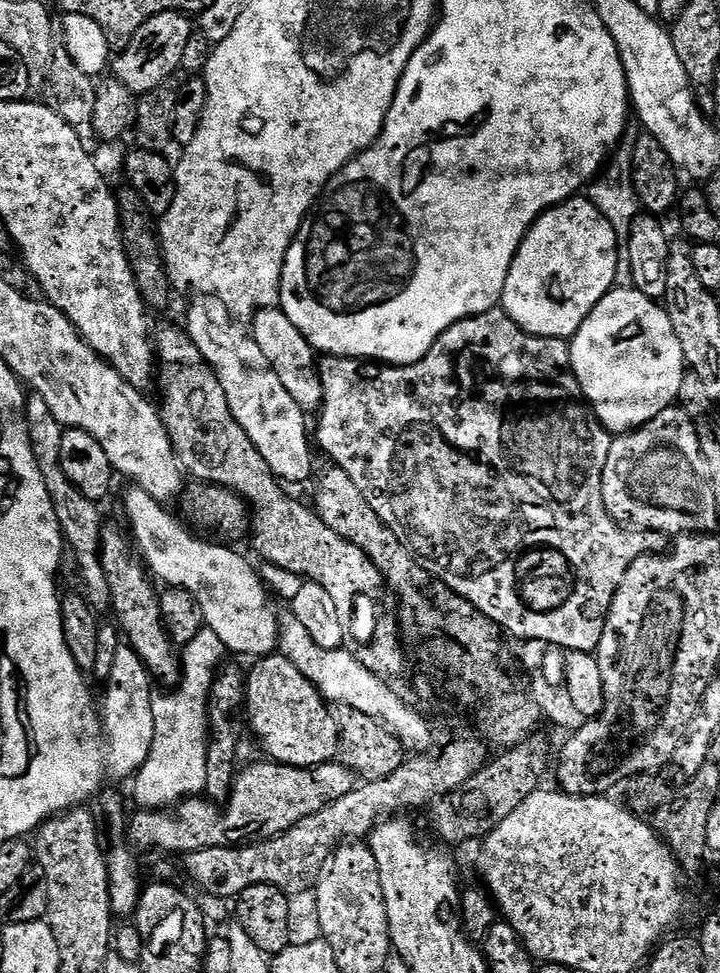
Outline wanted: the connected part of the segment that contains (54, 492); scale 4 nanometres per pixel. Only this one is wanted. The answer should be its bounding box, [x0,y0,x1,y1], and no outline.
[25,395,109,612]

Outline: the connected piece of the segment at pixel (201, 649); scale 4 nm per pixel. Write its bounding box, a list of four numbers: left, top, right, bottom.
[132,640,224,810]

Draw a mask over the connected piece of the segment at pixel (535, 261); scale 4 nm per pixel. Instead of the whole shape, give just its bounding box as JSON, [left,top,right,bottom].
[500,194,618,336]

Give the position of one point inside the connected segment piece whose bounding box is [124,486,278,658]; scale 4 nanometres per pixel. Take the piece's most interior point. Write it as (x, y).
(234, 607)

